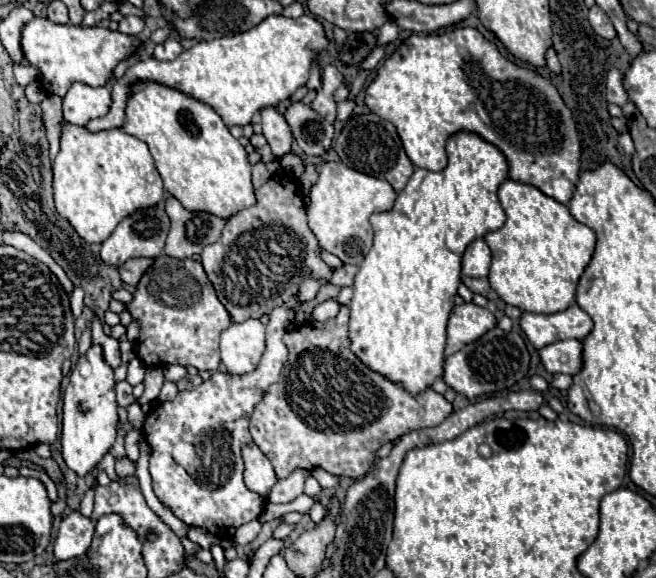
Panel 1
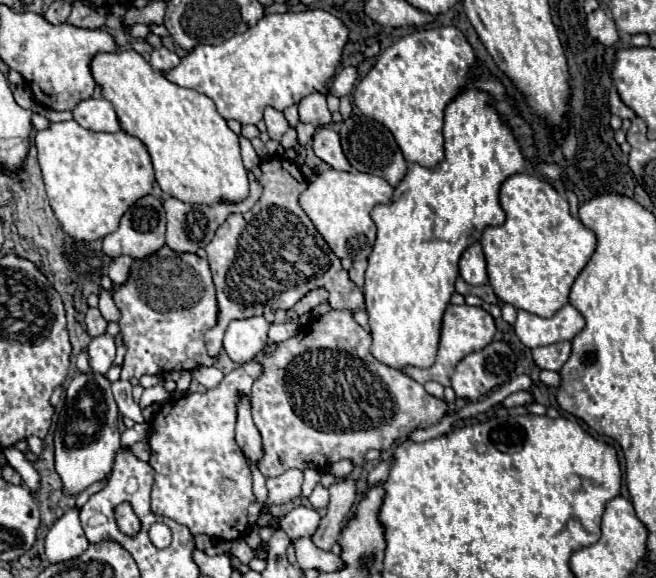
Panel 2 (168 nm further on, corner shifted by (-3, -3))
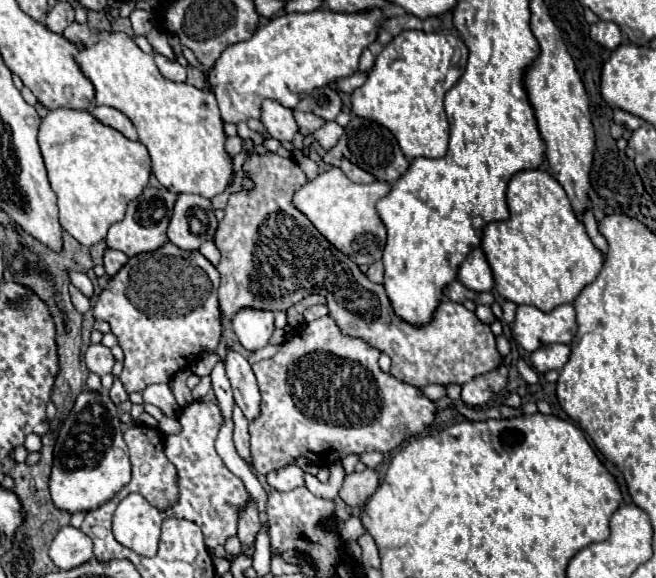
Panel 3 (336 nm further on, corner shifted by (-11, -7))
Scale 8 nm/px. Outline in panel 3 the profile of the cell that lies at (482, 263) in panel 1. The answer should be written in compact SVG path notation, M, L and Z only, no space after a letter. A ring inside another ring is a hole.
M473 249L463 265L459 267L459 281L471 291L491 291L493 289L493 273L485 259L483 249Z

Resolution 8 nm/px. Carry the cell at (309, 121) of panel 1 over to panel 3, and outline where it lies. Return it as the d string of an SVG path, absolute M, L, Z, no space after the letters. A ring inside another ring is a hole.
M341 159L341 165L339 165L339 169L351 179L351 181L355 181L355 183L371 183L371 181L375 181L375 177L371 175L371 173L365 173L363 169L359 169L357 165L353 165L349 159Z

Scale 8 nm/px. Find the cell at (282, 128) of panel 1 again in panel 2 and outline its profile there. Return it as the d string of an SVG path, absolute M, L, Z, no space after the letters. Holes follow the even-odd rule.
M267 107L267 109L265 109L265 123L267 123L267 133L269 133L269 137L271 137L271 139L277 139L277 141L279 141L281 135L289 129L283 113L277 111L277 109L273 109L273 107Z

